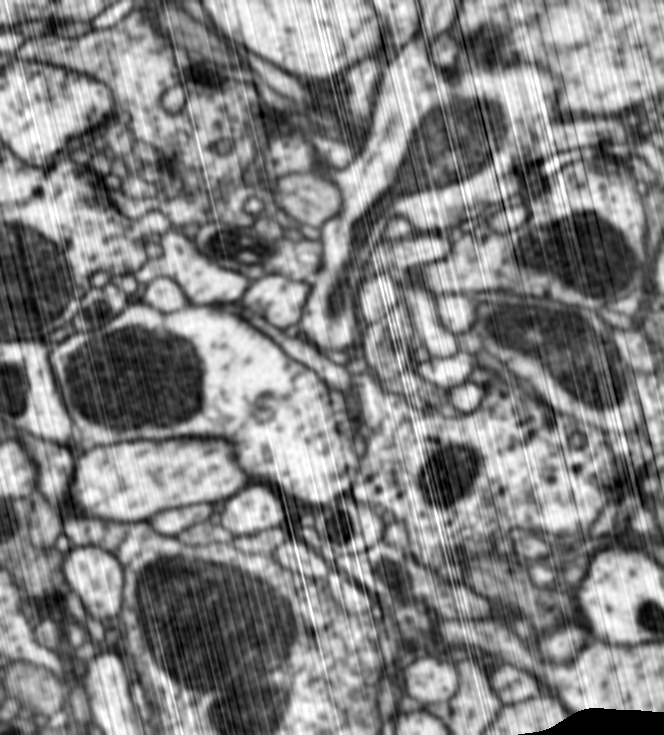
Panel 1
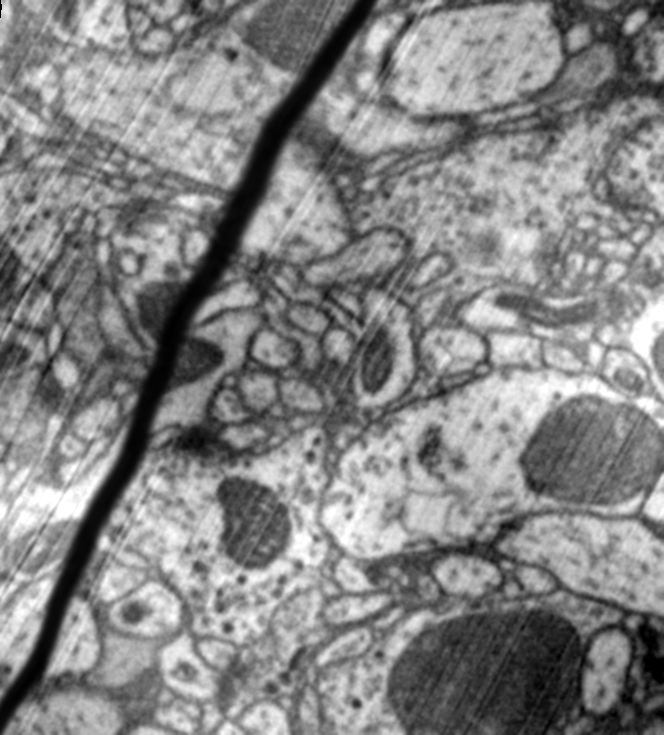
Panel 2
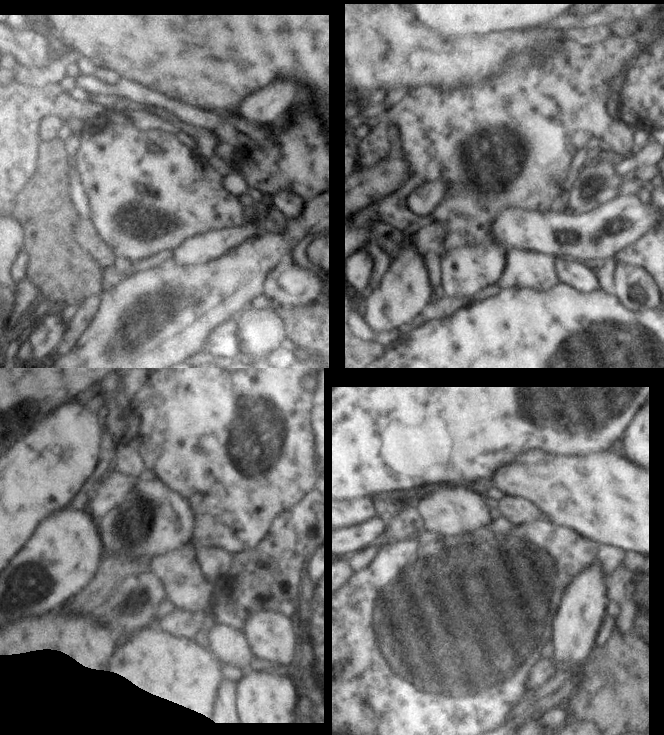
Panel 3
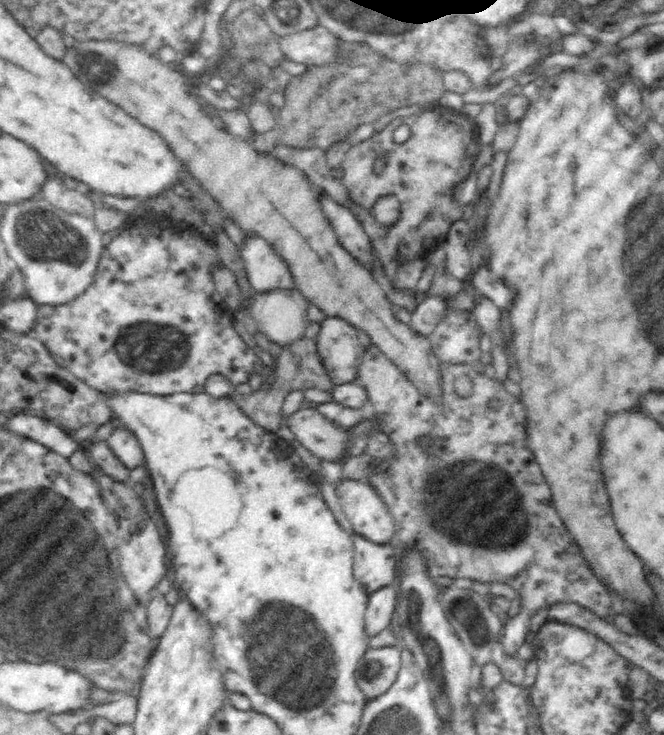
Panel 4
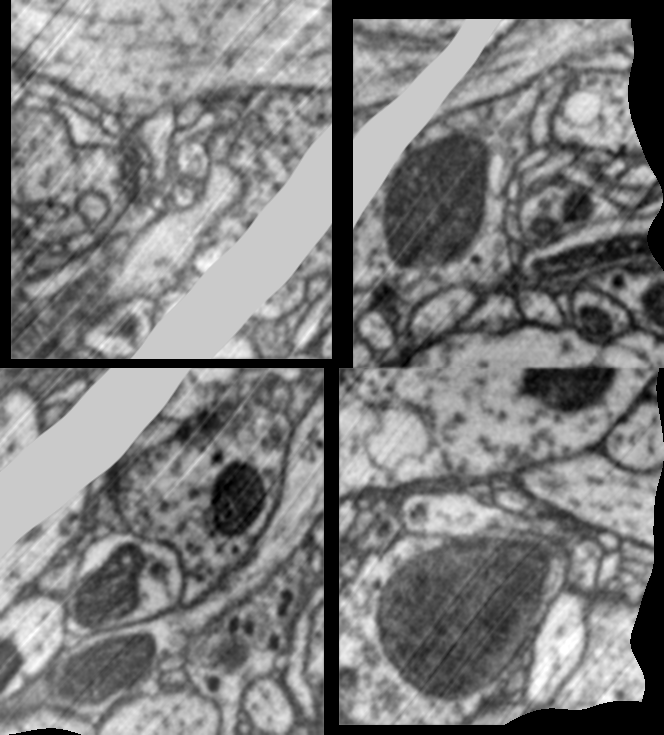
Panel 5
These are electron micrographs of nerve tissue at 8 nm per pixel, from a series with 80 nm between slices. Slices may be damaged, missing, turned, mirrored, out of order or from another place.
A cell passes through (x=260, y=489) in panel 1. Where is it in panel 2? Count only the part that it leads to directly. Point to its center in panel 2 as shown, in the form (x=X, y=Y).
(x=465, y=575)

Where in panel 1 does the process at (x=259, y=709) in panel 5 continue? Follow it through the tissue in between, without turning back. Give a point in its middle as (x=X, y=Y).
(x=433, y=680)

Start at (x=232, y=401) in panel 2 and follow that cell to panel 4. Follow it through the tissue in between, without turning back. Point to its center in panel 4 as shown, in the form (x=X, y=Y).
(x=266, y=274)

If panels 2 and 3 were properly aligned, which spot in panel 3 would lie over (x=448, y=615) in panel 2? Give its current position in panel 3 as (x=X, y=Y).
(x=429, y=547)

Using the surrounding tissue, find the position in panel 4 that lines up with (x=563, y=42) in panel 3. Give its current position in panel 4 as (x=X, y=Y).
(x=606, y=556)

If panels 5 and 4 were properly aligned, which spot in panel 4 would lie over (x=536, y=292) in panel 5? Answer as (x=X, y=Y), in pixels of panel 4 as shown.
(x=393, y=610)

